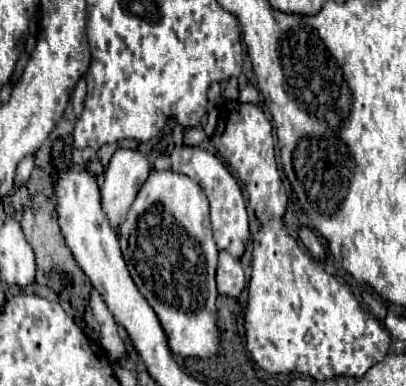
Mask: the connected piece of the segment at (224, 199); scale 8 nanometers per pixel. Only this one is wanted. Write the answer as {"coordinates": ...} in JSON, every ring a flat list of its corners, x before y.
{"coordinates":[[180,147,176,151,172,151,172,169,178,173,188,175,190,179,198,181,210,201,210,217,212,217,212,231,214,231,214,241,218,245,220,251,228,251,232,253,232,257,240,259,244,249,246,249,246,241,250,237,248,233,248,215,246,215,246,203,242,199,242,191,236,183,236,179,230,175,230,171,226,169,226,165,214,157,212,153,200,149,200,147]]}

